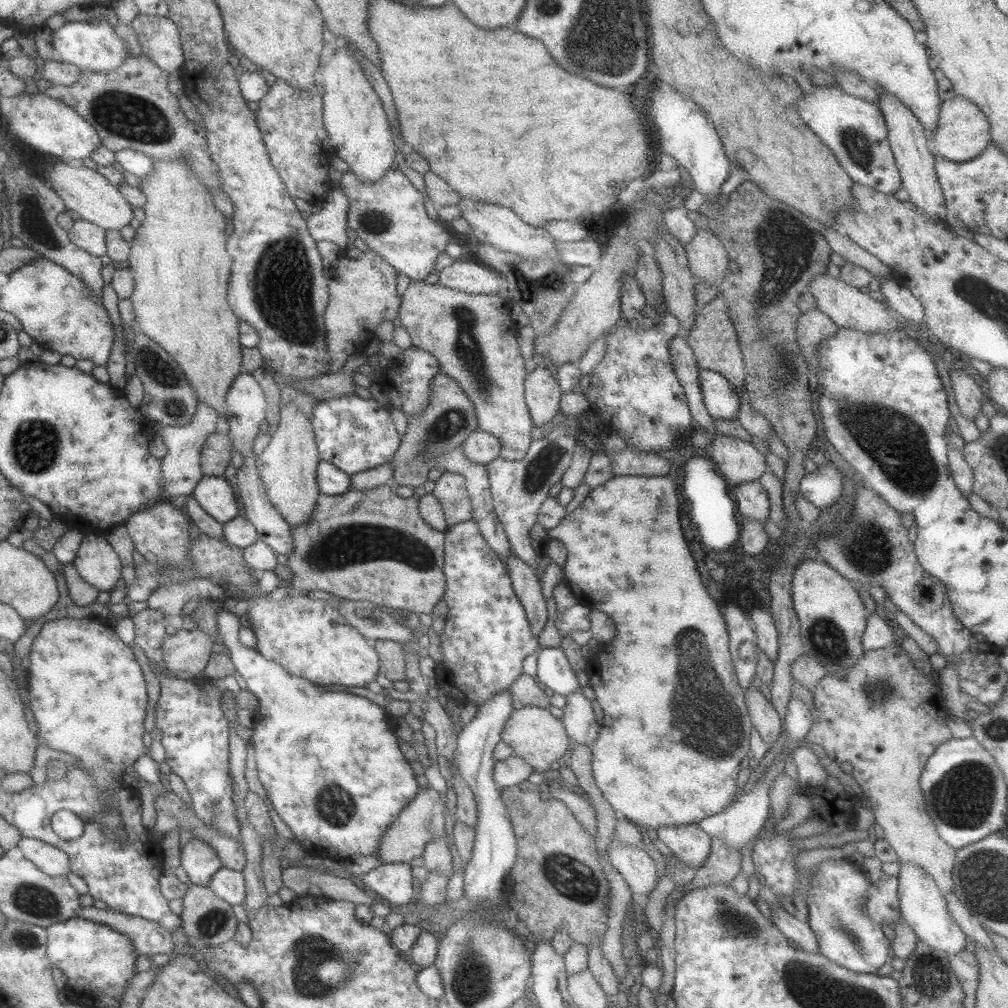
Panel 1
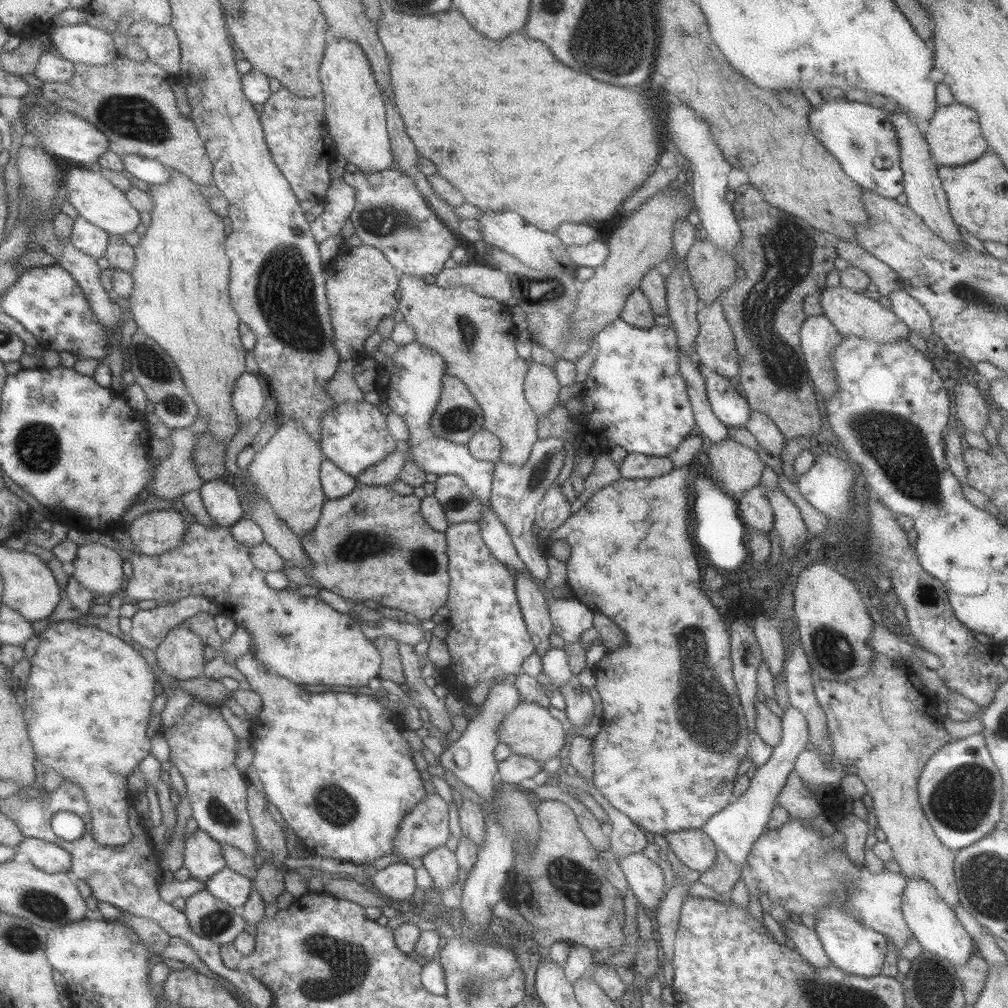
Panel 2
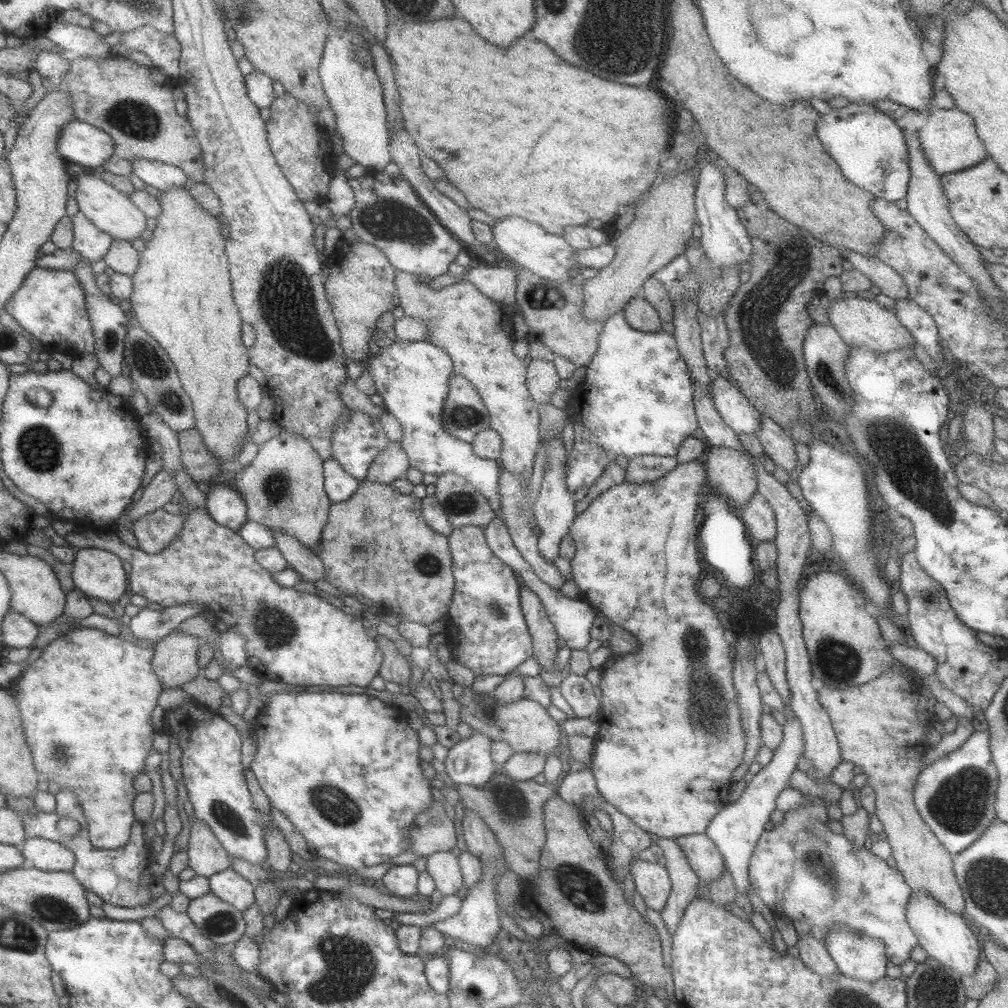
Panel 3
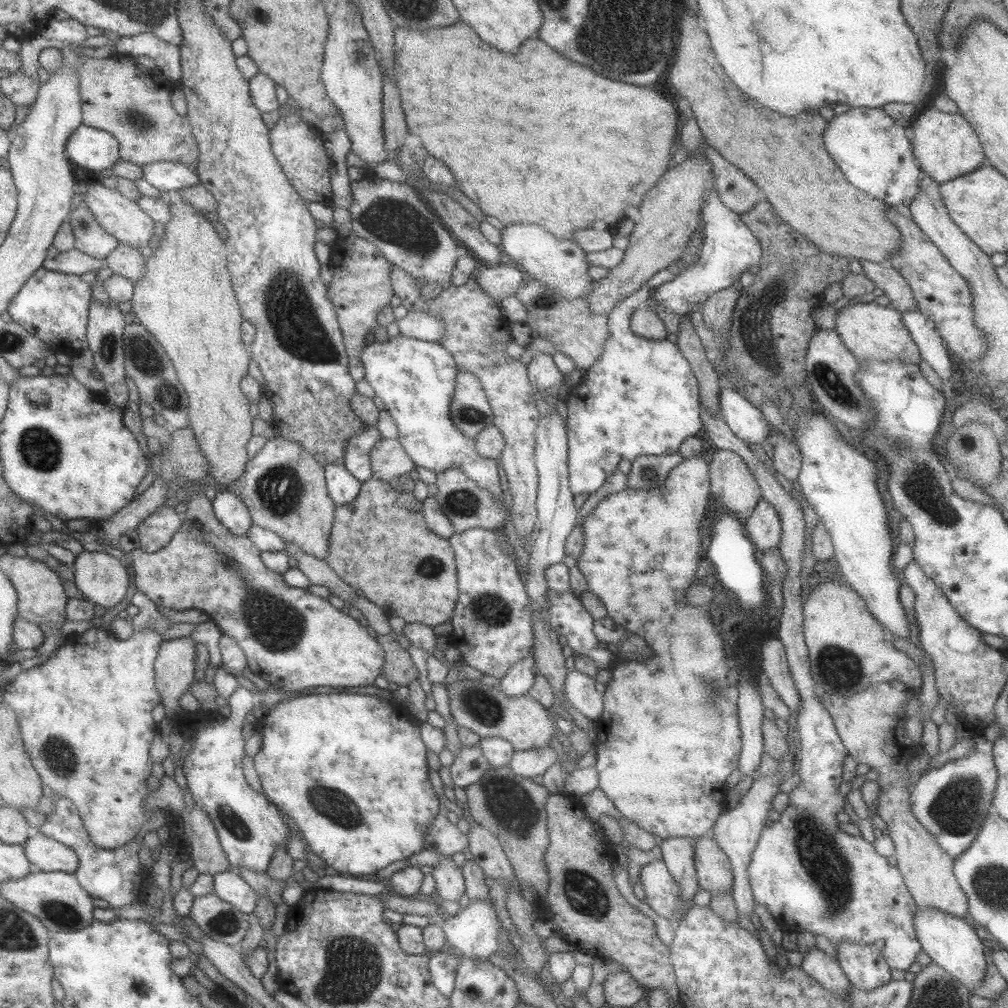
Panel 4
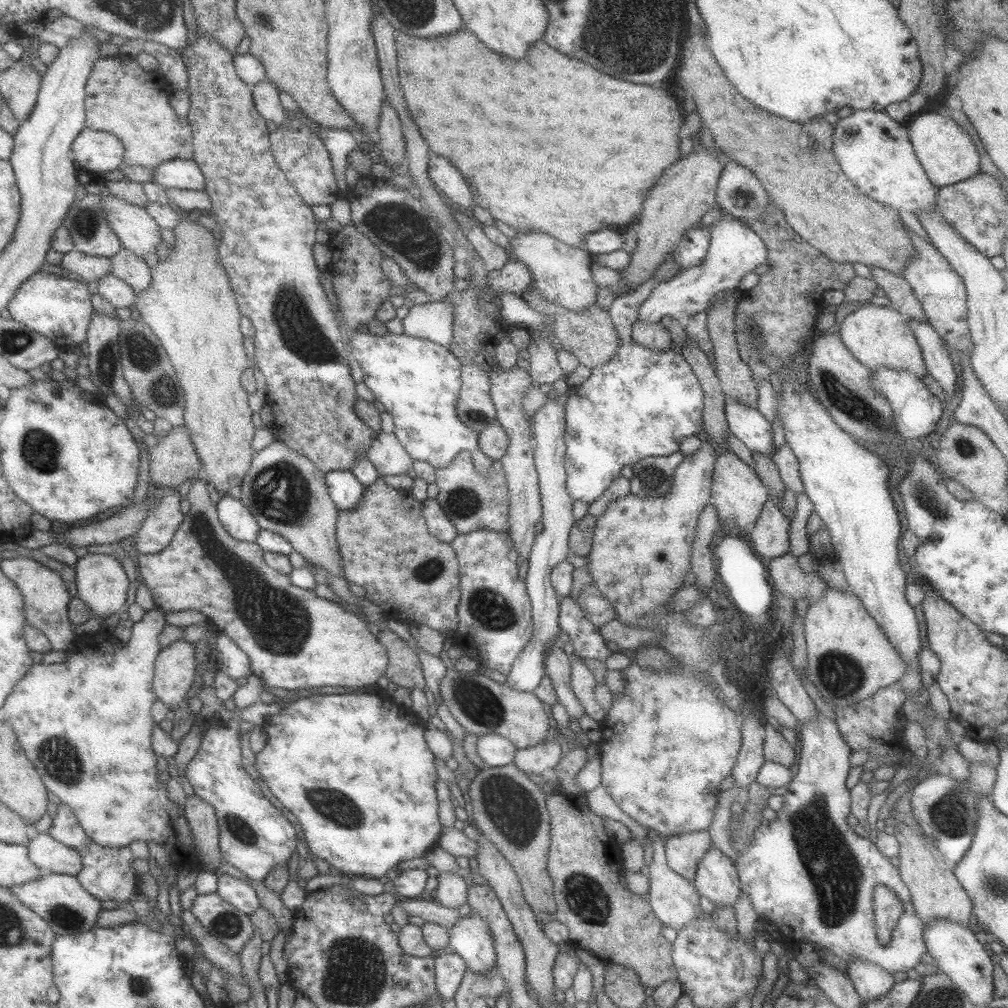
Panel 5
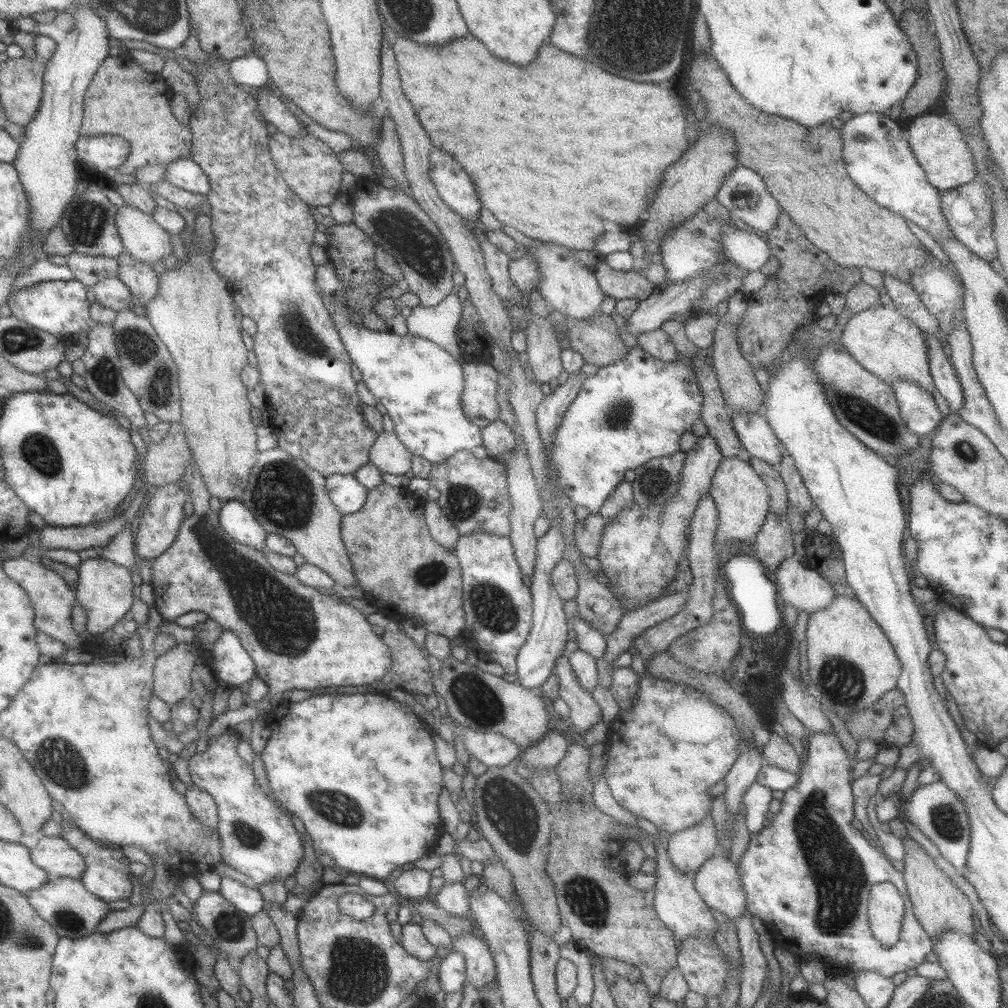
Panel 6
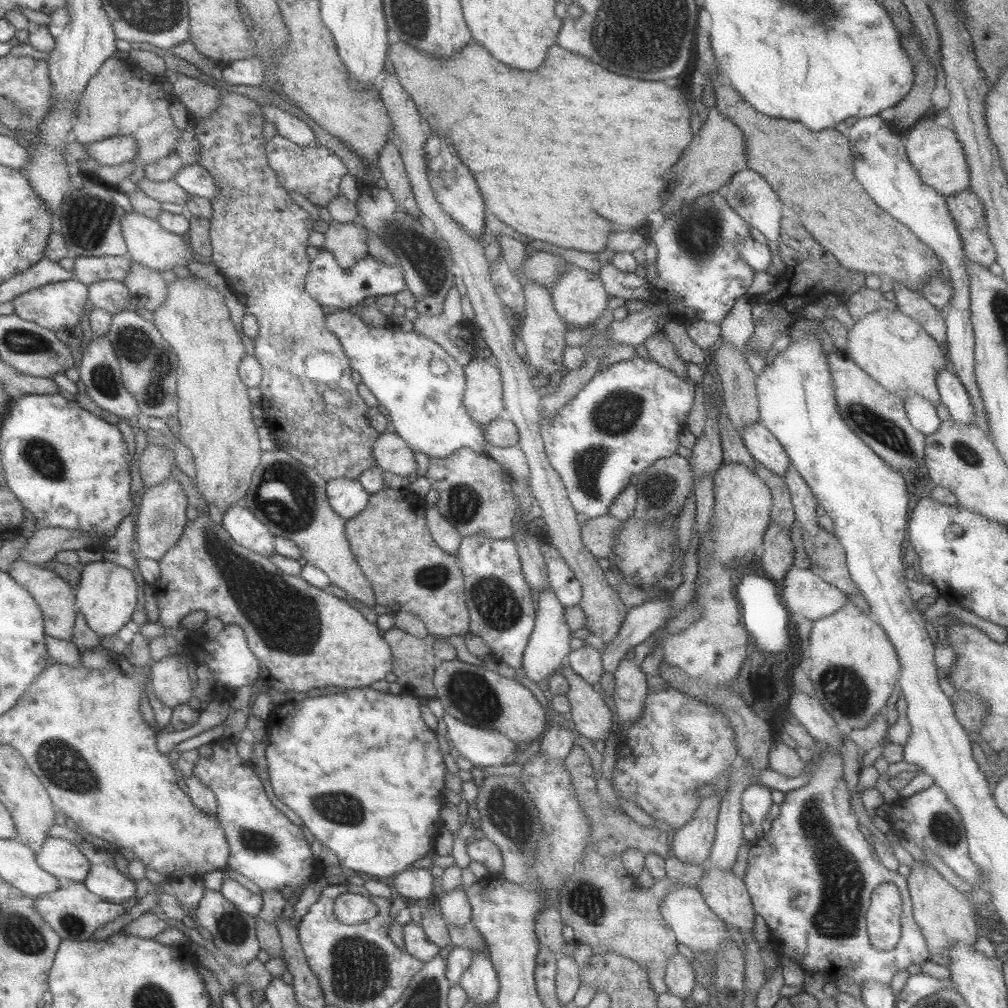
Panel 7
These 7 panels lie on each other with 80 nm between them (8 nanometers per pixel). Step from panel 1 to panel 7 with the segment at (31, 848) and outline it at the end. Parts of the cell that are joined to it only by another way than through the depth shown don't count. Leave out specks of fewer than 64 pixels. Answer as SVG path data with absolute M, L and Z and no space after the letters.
M48 837L35 850L37 863L55 877L83 882L90 870L90 861L67 839Z

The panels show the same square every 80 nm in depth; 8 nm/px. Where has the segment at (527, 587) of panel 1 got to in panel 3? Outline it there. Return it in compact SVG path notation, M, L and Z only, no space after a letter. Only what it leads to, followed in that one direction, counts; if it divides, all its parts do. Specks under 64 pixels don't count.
M523 584L521 590L520 607L533 638L533 657L538 660L538 666L545 672L556 672L554 664L560 649L556 643L559 636L555 626L548 618L540 598Z

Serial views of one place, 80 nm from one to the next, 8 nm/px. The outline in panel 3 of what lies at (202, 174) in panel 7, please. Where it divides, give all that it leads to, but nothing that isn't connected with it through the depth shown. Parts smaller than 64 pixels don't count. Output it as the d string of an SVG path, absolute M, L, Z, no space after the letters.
M138 159L131 161L133 174L154 191L163 191L170 188L188 187L191 183L184 172L176 166L163 164L160 161Z

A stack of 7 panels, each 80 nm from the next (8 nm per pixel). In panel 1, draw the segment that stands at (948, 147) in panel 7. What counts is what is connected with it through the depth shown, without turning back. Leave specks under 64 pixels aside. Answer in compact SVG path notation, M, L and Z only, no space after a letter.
M954 96L940 106L938 126L930 139L934 154L954 162L966 162L975 159L991 143L991 126L978 106L968 98Z

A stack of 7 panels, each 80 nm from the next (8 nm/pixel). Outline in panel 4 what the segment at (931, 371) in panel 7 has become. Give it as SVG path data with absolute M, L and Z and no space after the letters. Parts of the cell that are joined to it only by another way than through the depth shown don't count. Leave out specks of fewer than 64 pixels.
M858 302L844 306L837 312L835 318L835 329L846 348L855 354L861 362L864 359L878 359L879 361L909 360L919 366L921 354L918 345L911 337L909 330L902 320L902 313L898 310L885 308L871 302Z

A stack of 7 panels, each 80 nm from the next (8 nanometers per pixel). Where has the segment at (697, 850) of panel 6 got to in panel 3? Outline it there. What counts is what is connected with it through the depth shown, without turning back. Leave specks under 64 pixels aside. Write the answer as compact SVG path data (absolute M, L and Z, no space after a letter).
M655 838L658 845L663 848L667 858L666 868L671 878L671 891L664 908L659 912L668 932L672 935L677 931L682 920L685 908L691 900L696 899L699 885L702 880L690 868L682 849L679 848L675 838Z

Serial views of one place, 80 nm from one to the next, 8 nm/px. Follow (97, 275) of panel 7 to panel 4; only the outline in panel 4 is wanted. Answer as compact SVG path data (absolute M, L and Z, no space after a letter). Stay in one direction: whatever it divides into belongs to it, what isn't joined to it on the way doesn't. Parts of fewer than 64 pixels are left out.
M74 248L66 252L60 251L55 258L45 258L43 267L56 272L81 275L92 270L100 270L107 266L107 261L102 258L92 258Z

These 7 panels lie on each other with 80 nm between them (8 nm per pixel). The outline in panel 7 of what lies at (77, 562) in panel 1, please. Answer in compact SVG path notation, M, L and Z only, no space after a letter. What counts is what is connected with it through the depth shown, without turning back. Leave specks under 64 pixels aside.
M96 561L84 565L80 585L76 588L76 604L77 609L83 614L87 620L89 627L106 642L113 634L118 634L119 630L131 620L132 613L137 609L138 602L138 583L134 579L132 570L128 570L123 566L118 566L114 562Z

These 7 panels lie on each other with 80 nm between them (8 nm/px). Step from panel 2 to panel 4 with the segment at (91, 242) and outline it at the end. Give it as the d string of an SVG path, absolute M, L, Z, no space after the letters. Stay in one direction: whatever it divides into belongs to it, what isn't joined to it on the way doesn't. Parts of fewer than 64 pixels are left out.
M83 203L72 212L72 215L68 216L68 222L71 224L75 236L75 248L92 258L105 259L120 244L117 238L102 228L90 209Z

